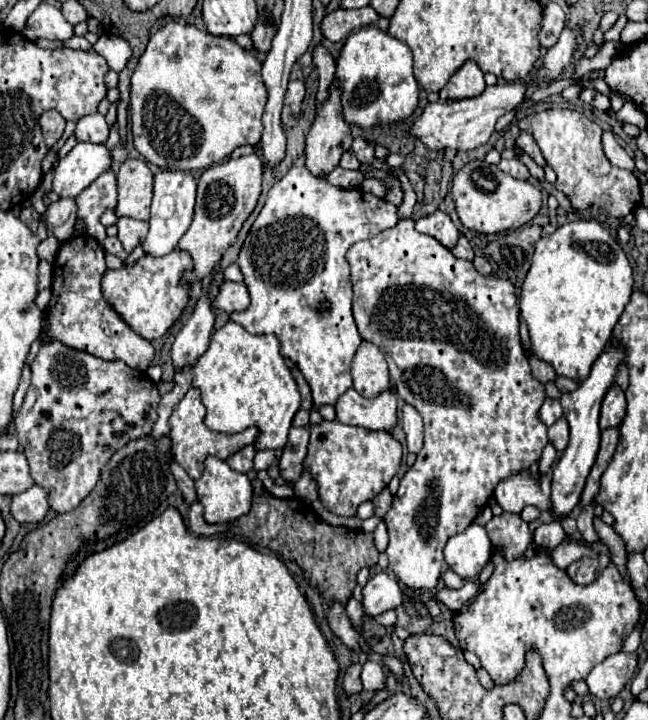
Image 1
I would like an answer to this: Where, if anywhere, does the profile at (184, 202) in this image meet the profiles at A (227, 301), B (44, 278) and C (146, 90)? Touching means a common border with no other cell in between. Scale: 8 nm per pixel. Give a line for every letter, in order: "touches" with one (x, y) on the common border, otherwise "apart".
A: apart
B: apart
C: touches (179, 169)

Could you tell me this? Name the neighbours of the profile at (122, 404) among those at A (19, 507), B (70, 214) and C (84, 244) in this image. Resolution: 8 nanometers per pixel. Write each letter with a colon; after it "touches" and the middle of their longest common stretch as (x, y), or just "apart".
A: touches (46, 492)
B: apart
C: touches (94, 355)

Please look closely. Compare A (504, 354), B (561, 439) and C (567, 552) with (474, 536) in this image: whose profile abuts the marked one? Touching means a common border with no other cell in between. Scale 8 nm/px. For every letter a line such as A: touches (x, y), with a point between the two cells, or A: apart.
A: touches (448, 539)
B: apart
C: apart

